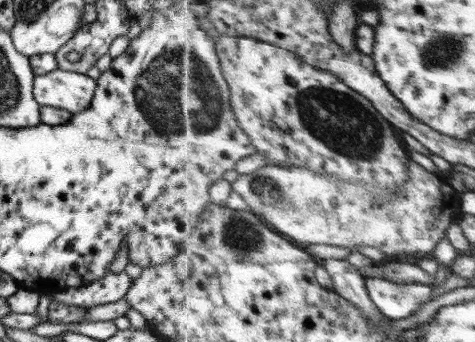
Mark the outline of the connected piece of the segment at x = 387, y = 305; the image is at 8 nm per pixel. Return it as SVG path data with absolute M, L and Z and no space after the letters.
M368 278L368 288L379 309L392 320L407 319L431 301L431 284L400 284L383 278Z

